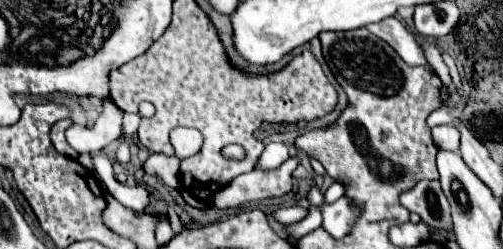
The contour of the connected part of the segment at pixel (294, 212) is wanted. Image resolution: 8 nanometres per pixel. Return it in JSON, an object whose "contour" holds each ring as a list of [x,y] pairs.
{"contour":[[[283,207],[283,209],[277,209],[277,211],[273,213],[273,219],[275,219],[277,223],[287,225],[287,223],[301,221],[305,215],[307,215],[307,209],[301,209],[301,207]]]}

